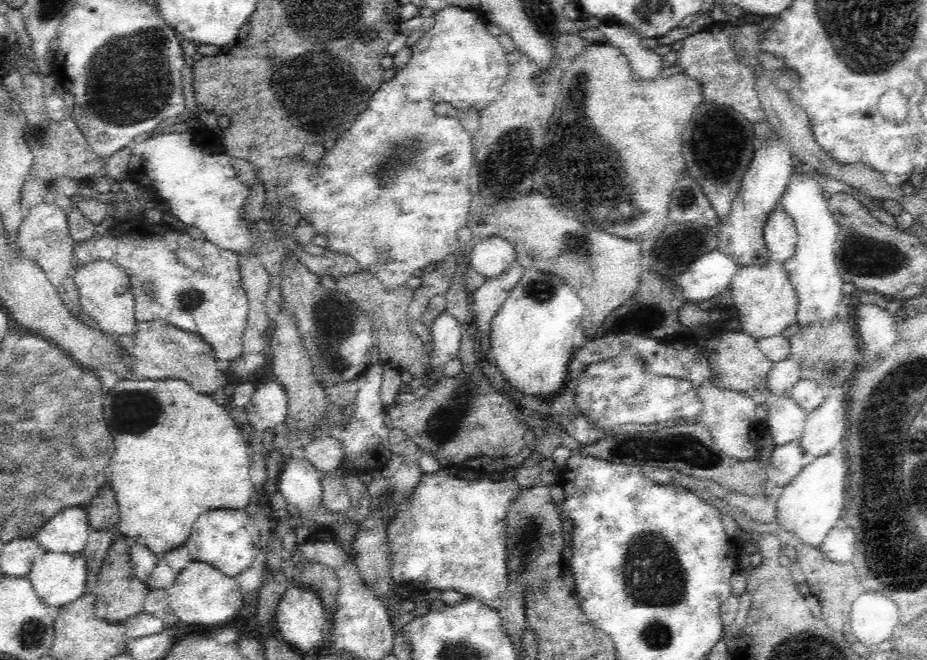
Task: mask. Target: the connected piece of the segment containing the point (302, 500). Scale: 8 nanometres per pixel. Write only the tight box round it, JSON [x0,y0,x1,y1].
[280,457,323,514]

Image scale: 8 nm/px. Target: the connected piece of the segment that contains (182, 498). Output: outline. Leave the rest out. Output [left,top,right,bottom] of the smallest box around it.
[103,377,258,555]

